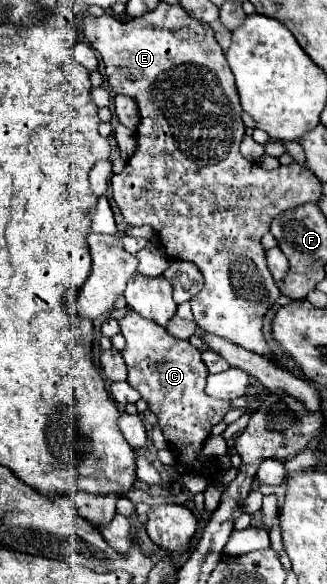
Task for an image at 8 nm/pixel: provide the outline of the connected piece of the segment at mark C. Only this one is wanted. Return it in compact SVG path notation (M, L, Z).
M134 311L120 321L120 329L126 337L122 355L128 365L128 383L140 391L140 395L148 401L148 409L156 413L158 425L168 445L174 447L178 461L186 469L216 481L220 477L218 463L208 457L200 459L200 451L210 437L212 427L224 419L232 405L230 401L218 401L204 393L208 369L200 357L200 351L190 341L178 341L176 337L170 337L166 329L142 319Z

